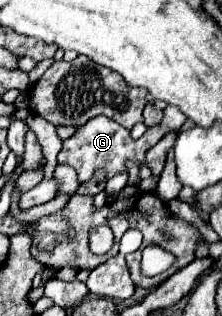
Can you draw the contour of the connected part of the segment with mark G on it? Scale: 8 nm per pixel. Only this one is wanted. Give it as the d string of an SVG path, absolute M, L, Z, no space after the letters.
M167 107L165 115L161 119L161 123L147 127L147 131L143 133L143 137L133 139L131 133L121 127L119 123L111 121L109 117L93 117L91 121L87 121L87 125L81 125L75 129L75 133L63 141L63 149L57 155L57 165L67 165L71 169L77 171L77 181L85 183L89 181L97 171L105 171L107 179L111 179L115 173L123 173L127 171L127 163L133 161L135 165L143 165L145 163L145 153L149 151L149 147L153 147L165 133L169 131L179 131L179 127L185 123L187 117L183 117L183 113L179 113L179 109L175 107Z

